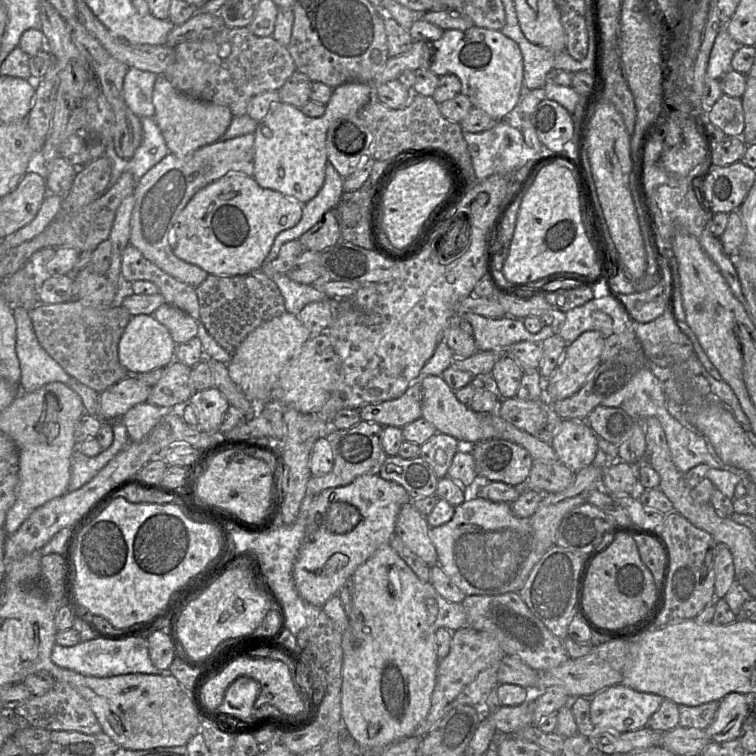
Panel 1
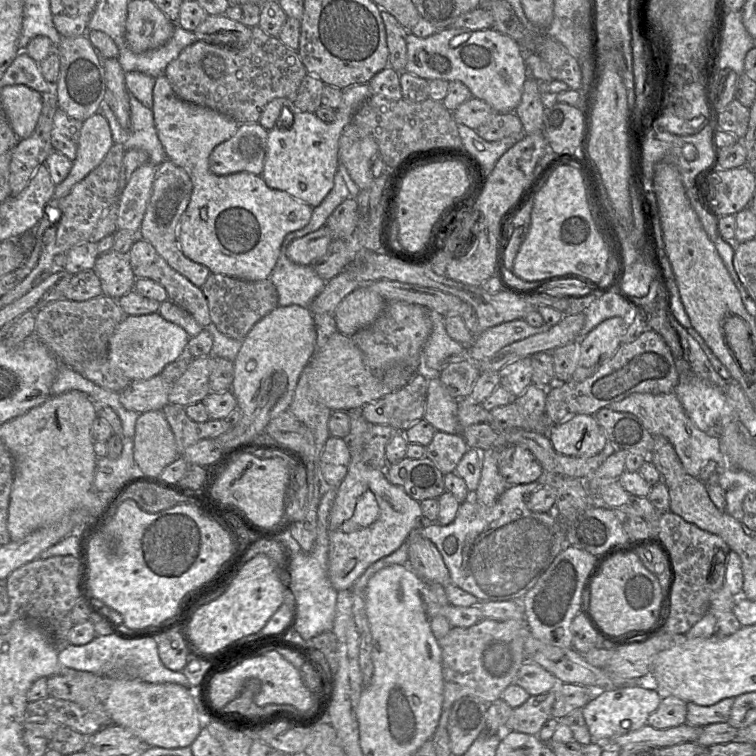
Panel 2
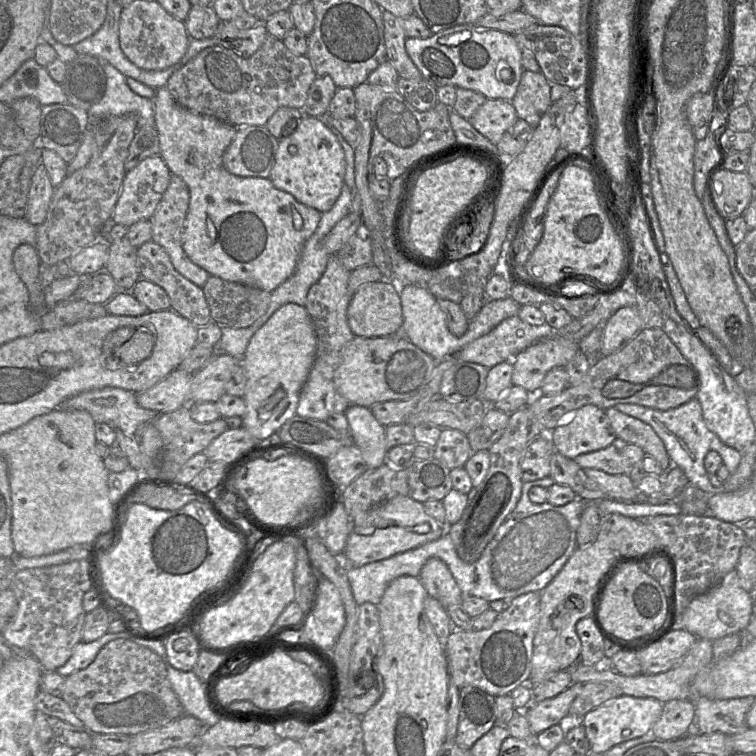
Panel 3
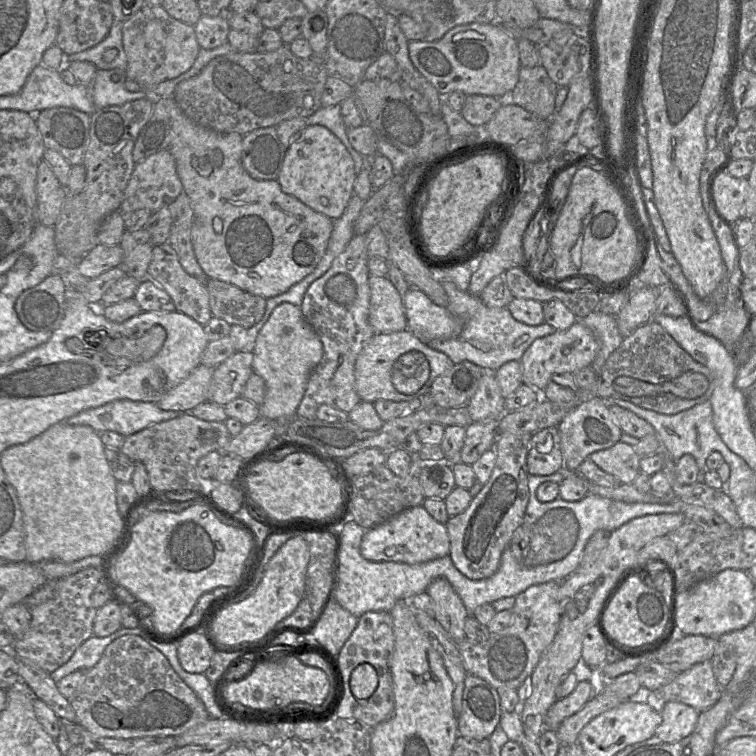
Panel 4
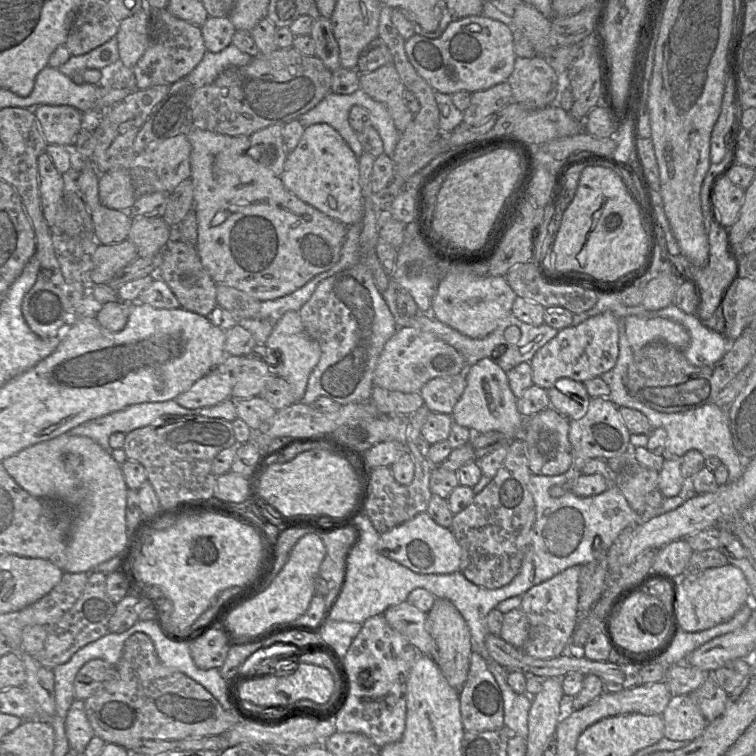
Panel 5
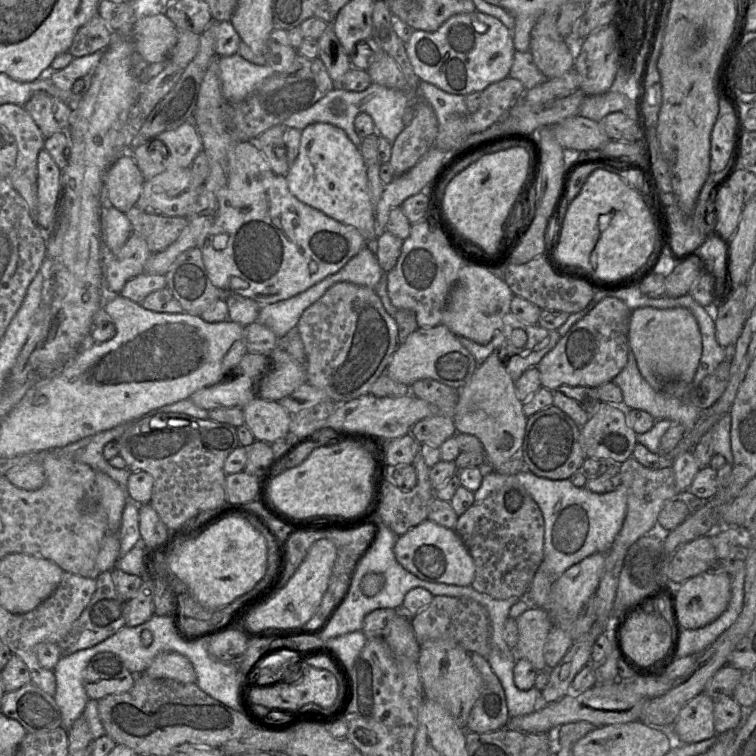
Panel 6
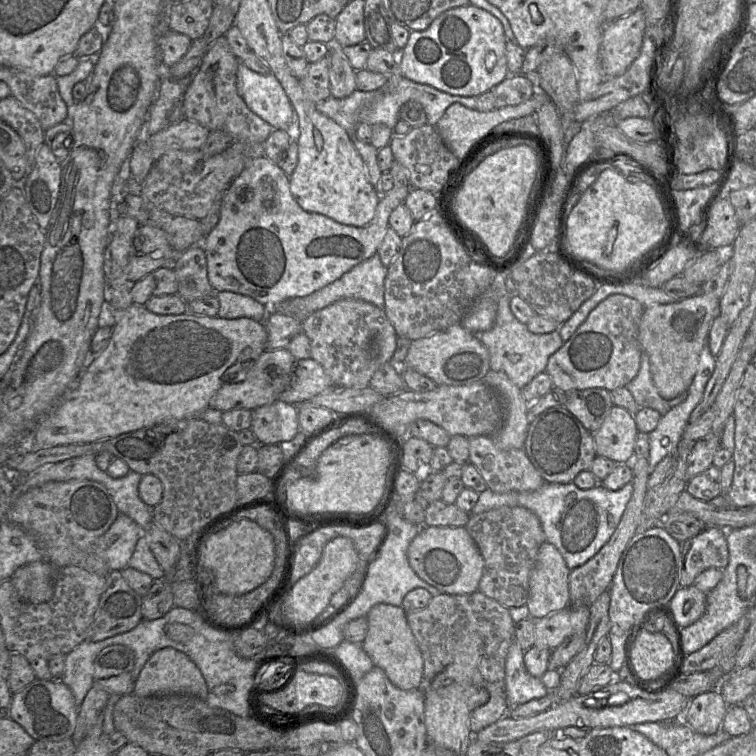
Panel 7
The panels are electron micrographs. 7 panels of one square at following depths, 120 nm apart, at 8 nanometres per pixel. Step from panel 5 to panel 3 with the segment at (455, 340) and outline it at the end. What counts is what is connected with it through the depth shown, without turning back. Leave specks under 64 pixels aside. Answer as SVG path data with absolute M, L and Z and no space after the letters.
M518 315L512 316L454 354L454 361L474 362L491 368L501 362L512 361L521 351L538 343L552 330L546 322L530 325Z

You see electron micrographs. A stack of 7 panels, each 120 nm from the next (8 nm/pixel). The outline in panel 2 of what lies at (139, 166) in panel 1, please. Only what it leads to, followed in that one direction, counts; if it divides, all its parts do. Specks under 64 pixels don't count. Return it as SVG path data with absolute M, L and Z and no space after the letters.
M130 93L129 101L131 109L129 129L120 126L106 101L101 102L98 112L108 122L113 143L122 144L125 152L129 149L143 150L148 154L150 163L159 165L167 159L167 156L157 135L153 112Z

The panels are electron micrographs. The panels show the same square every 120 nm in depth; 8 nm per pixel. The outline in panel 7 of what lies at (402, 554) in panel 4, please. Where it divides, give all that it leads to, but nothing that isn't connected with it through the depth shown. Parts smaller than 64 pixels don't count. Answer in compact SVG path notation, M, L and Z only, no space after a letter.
M422 526L407 551L413 571L444 594L470 594L478 591L484 559L465 527Z

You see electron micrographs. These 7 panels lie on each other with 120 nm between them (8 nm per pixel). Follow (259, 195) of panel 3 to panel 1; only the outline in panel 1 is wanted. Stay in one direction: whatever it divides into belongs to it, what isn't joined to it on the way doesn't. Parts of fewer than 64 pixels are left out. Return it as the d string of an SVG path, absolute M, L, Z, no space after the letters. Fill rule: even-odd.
M158 75L153 89L154 119L170 153L179 158L221 139L233 115L227 106L190 97L177 90L164 75ZM229 172L199 190L177 217L169 235L172 252L179 259L196 265L210 275L243 276L259 271L265 264L277 235L298 224L303 205L280 192L264 189L253 176Z

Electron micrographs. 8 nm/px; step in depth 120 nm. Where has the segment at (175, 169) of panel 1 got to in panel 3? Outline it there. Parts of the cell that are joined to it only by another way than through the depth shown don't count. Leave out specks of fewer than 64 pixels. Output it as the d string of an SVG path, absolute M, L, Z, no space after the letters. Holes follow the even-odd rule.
M266 126L238 127L237 134L223 154L223 165L234 175L268 178L275 162L278 140ZM172 174L170 183L161 201L157 205L152 217L149 219L152 225L151 241L159 244L168 253L174 268L188 280L203 288L210 274L193 263L183 250L182 234L183 225L189 208L189 188L177 175Z

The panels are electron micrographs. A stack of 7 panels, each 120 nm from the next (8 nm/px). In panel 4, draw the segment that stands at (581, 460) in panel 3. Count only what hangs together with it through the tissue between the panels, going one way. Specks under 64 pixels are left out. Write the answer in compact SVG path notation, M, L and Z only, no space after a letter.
M618 442L612 447L596 451L587 459L600 469L618 478L622 484L632 484L639 474L639 456L627 443Z

